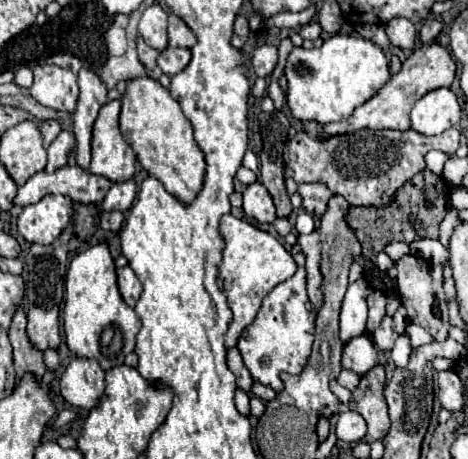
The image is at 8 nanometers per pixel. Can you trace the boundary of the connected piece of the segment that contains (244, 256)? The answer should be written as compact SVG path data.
M224 214L220 218L220 232L226 240L226 248L224 248L224 258L220 262L218 284L224 290L224 294L228 298L228 306L234 314L234 320L226 332L226 348L232 348L232 346L236 346L242 330L248 324L252 324L252 320L256 318L264 296L276 284L290 278L298 266L296 266L292 254L272 234L268 234L240 218L234 218L232 214Z

